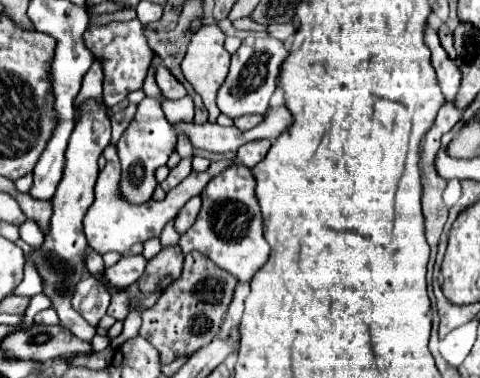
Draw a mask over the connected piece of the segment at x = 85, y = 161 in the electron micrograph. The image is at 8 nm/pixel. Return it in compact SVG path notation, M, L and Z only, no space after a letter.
M87 101L81 107L81 119L77 121L69 147L65 153L65 169L63 179L51 199L53 203L53 217L49 223L49 233L45 235L45 241L41 247L31 247L25 241L16 241L16 244L23 249L25 259L31 261L41 275L43 281L43 295L51 299L51 309L57 311L61 325L65 325L71 333L75 333L83 341L91 341L95 335L95 327L89 325L79 311L73 309L71 299L75 293L77 283L85 275L85 257L87 257L87 239L83 233L83 217L87 213L87 207L93 203L93 187L97 181L97 159L103 153L103 149L111 141L111 123L107 117L107 107L99 105L95 101Z

